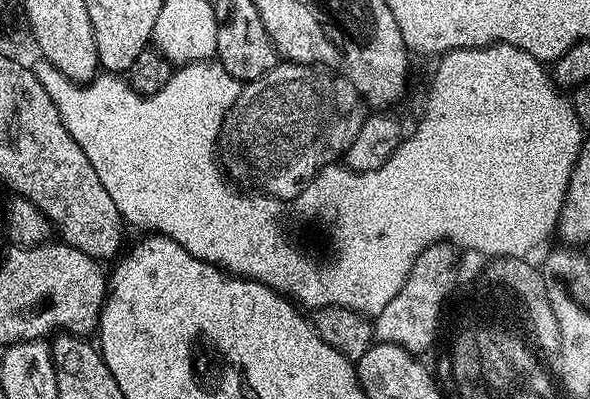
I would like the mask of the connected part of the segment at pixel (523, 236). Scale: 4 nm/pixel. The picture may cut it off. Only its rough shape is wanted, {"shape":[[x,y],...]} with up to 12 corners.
{"shape":[[218,63],[152,96],[33,71],[124,221],[374,318],[430,244],[526,257],[567,191],[491,180],[487,120],[377,170],[235,192]]}

